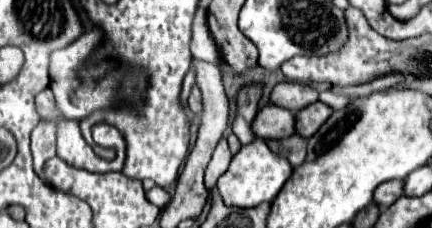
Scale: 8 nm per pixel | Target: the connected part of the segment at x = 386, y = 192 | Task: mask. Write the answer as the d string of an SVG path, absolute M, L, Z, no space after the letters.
M385 181L375 191L375 203L385 209L393 205L401 195L403 195L403 181Z

